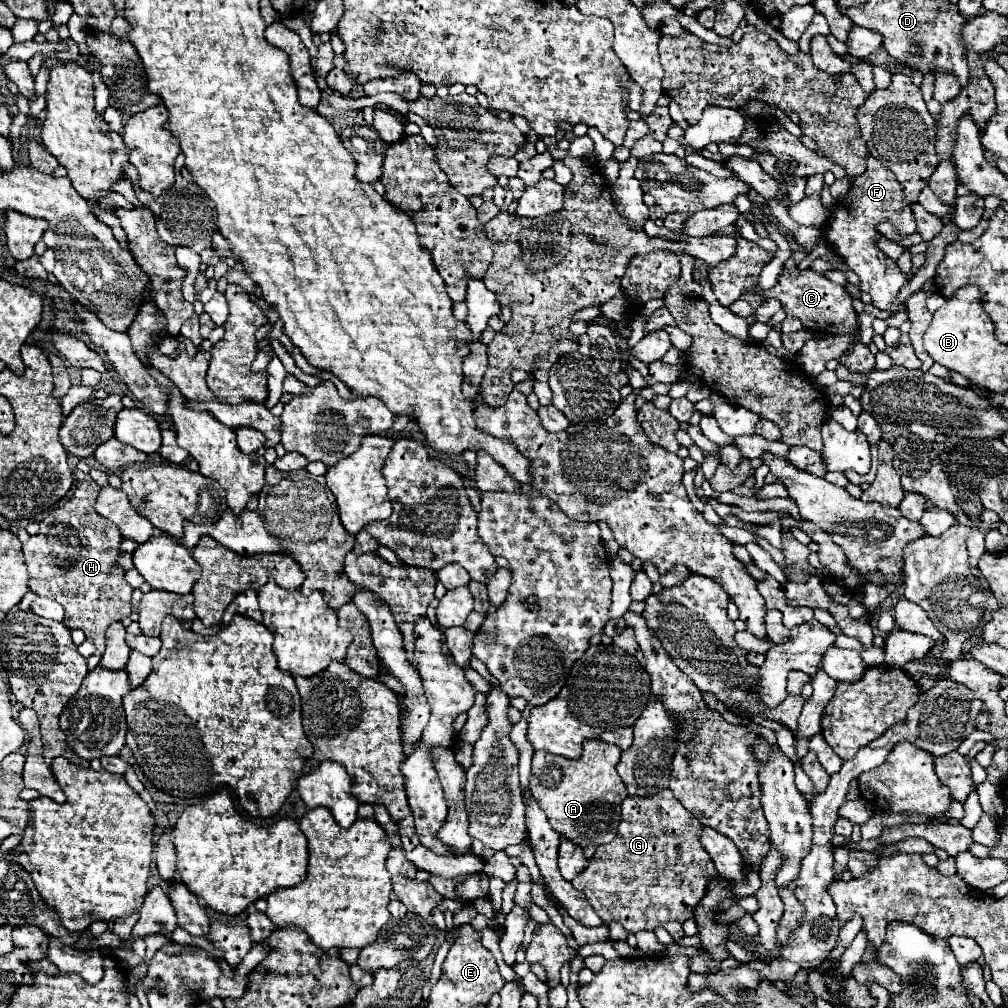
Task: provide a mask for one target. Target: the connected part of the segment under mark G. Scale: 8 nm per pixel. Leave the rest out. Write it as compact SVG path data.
M669 789L659 791L651 797L627 797L621 805L621 823L613 843L601 845L595 851L595 857L589 861L587 869L573 879L573 887L581 891L587 901L593 905L597 915L609 923L621 923L629 933L653 931L657 925L665 927L669 935L679 941L683 933L683 923L693 917L695 905L707 891L707 883L717 877L717 869L709 859L709 853L703 849L699 835L703 827L699 819L693 819L689 811L673 797Z

